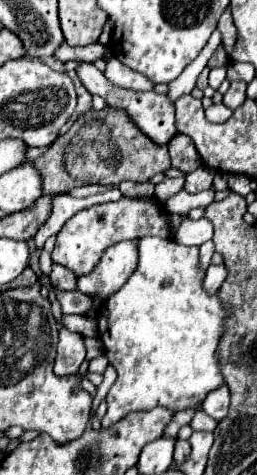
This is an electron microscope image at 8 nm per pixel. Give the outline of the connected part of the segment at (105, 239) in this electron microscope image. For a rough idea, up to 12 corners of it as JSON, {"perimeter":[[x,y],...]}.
{"perimeter":[[121,197],[57,233],[53,263],[75,277],[127,239],[171,239],[167,209]]}

